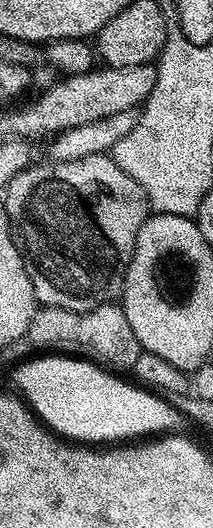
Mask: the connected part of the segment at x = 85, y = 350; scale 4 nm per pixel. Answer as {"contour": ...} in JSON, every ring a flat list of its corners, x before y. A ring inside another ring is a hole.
{"contour":[[116,303,100,305,88,313,66,311,65,308,41,306,32,316,24,342,17,350,22,359,36,353,59,353,87,359,93,364,118,371,131,370,143,352,123,306]]}

